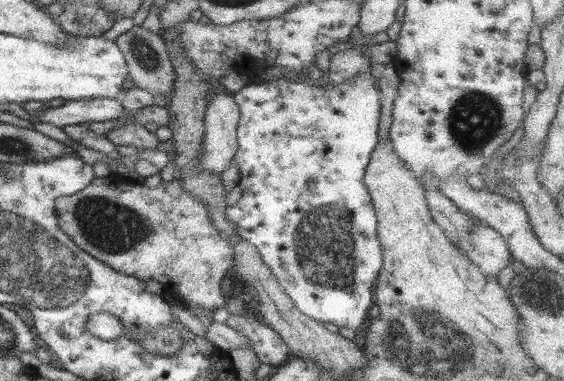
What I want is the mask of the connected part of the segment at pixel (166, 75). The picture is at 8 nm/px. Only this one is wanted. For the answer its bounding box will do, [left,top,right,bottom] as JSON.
[115,26,177,95]

